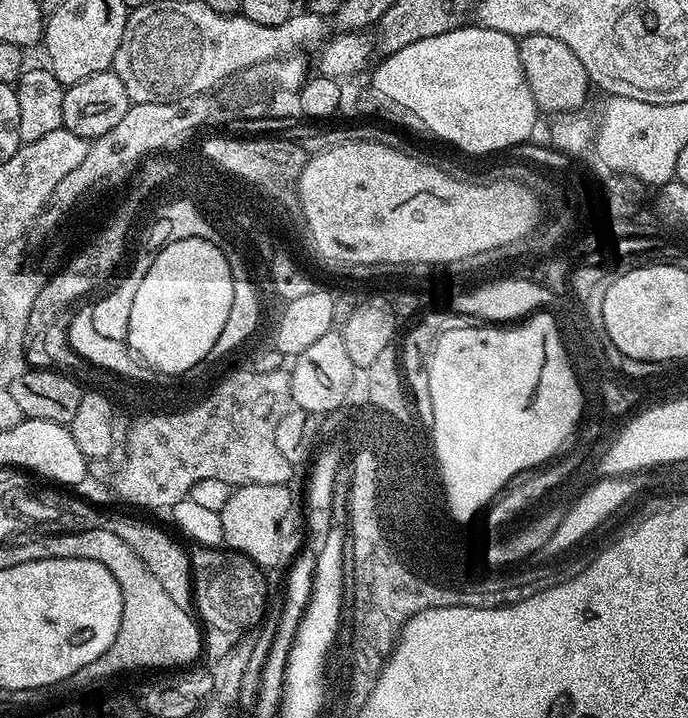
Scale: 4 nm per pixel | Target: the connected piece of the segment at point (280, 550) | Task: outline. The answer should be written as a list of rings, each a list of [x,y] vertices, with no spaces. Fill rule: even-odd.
[[[242,484],[233,487],[229,500],[219,512],[224,544],[249,556],[264,570],[276,568],[280,563],[283,565],[289,559],[290,540],[284,536],[284,523],[292,512],[290,489],[288,484]]]

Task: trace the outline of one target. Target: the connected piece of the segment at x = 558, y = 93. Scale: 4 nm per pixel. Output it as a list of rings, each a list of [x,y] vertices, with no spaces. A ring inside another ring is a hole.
[[[546,34],[525,36],[519,41],[519,46],[522,70],[537,109],[551,114],[579,113],[580,107],[588,100],[590,81],[578,54],[574,54],[566,42],[558,42],[558,38],[550,38]]]

